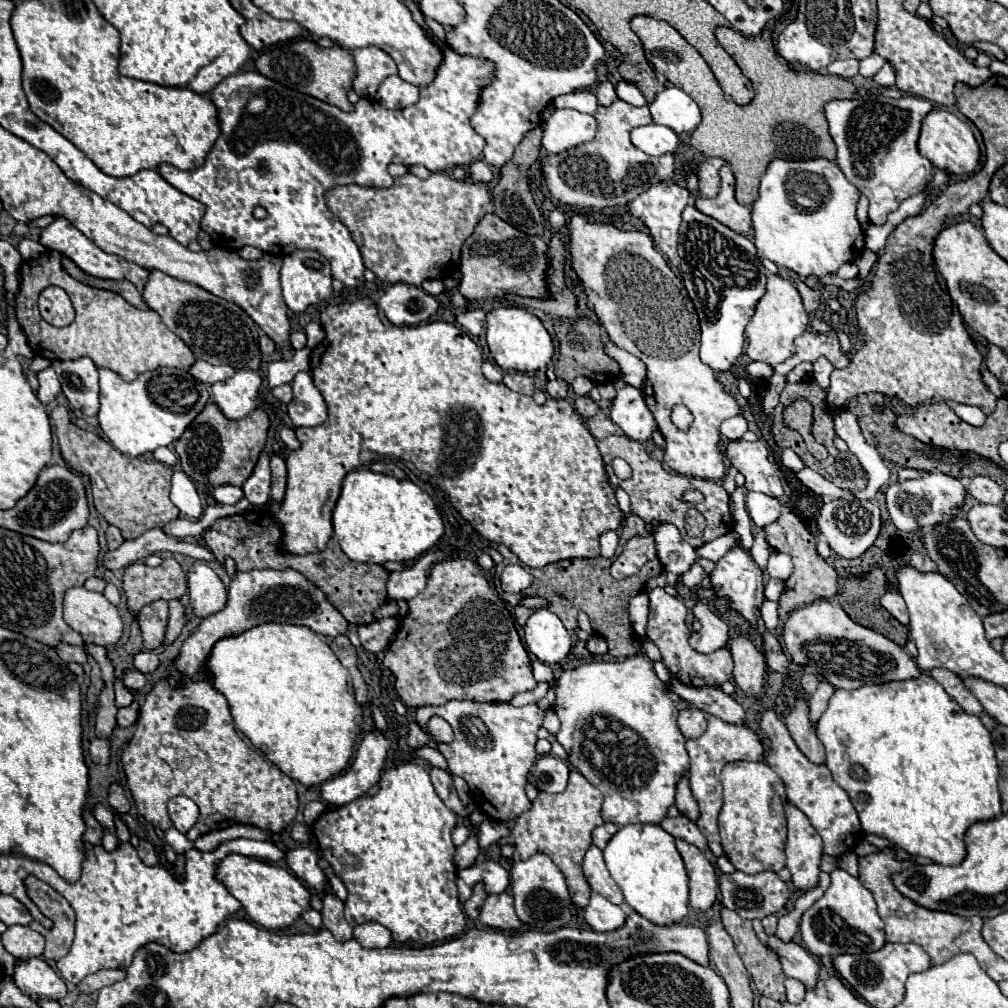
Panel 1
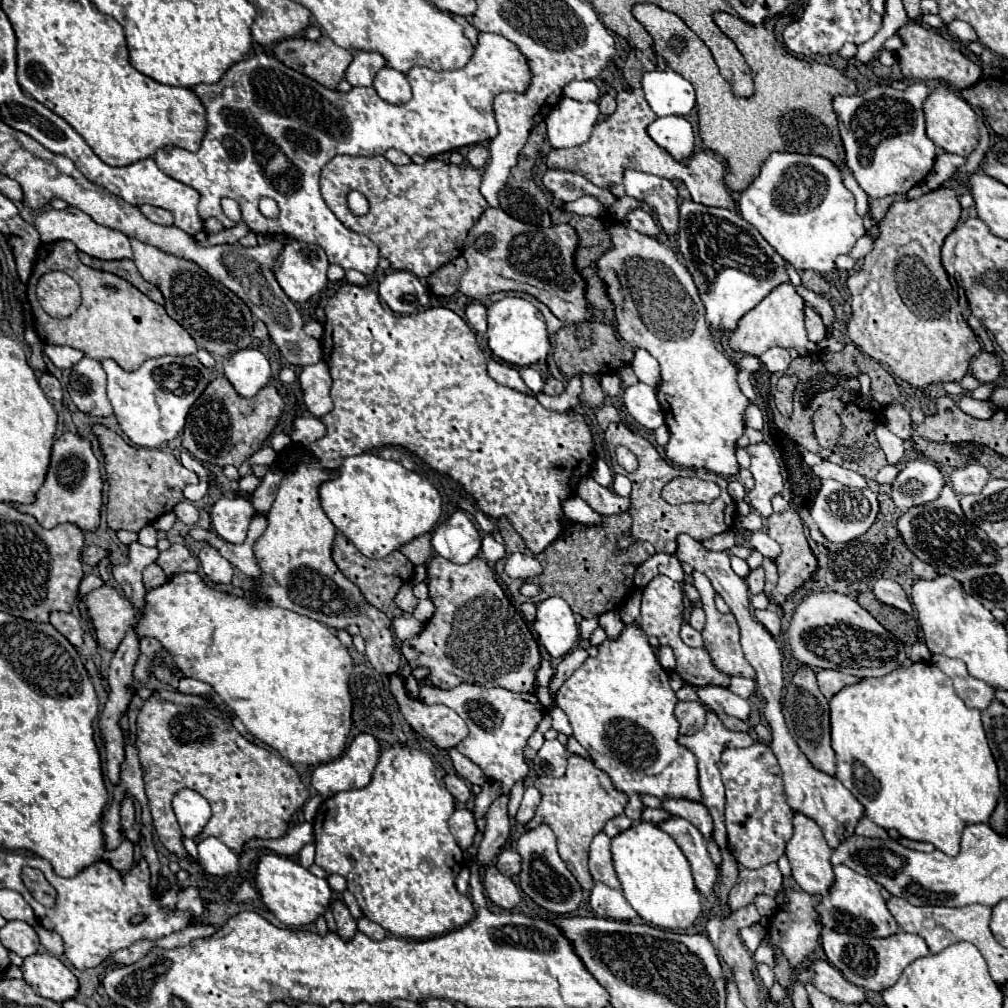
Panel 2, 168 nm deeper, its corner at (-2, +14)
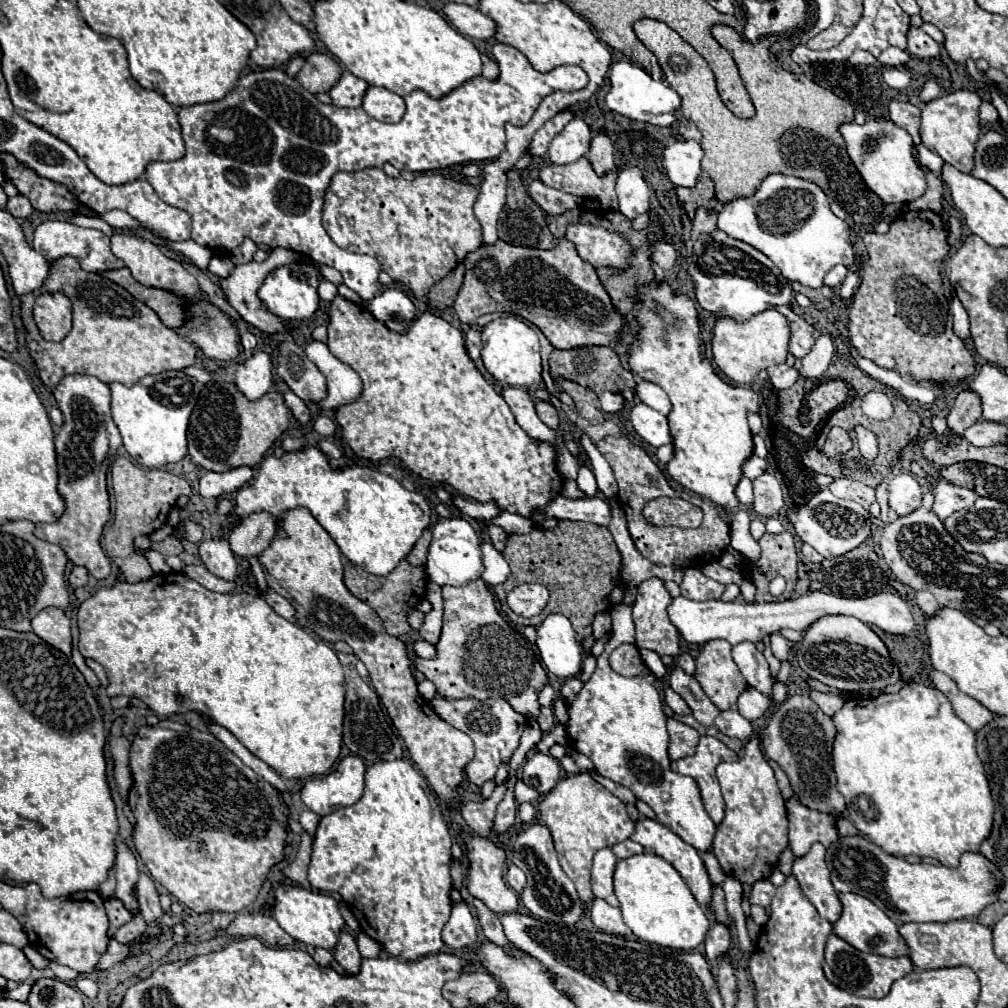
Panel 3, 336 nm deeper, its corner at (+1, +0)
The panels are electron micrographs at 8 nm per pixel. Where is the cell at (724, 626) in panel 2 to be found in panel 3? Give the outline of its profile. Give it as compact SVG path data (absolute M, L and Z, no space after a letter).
M710 640L700 648L700 656L696 658L694 678L718 710L736 710L738 696L748 688L730 650L732 646L726 640Z

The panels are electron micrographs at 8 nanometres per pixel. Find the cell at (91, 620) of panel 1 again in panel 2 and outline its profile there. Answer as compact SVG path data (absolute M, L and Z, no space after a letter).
M189 572L177 574L167 584L149 590L145 594L145 608L139 622L131 602L107 584L91 590L87 598L79 598L77 606L81 616L93 620L97 640L107 650L115 650L123 640L125 630L133 624L137 624L139 638L157 638L173 656L173 664L181 670L181 674L211 684L229 710L245 724L245 728L255 738L277 750L291 764L317 766L343 754L353 726L353 702L349 694L349 674L353 670L353 660L337 636L321 622L285 608L249 606L247 598L235 598L231 594L217 592L203 584L197 574Z

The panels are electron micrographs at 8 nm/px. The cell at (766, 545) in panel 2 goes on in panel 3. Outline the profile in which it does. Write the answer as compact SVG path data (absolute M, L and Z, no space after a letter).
M740 508L732 516L732 522L730 522L730 526L732 526L732 532L730 532L732 542L730 542L730 546L738 552L742 562L752 562L752 560L756 560L760 556L760 546L750 534L750 520L752 520L750 512Z

